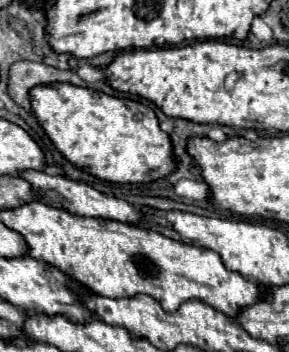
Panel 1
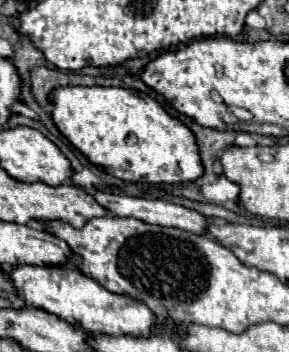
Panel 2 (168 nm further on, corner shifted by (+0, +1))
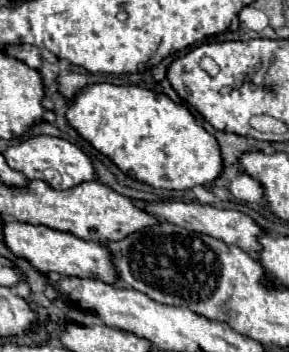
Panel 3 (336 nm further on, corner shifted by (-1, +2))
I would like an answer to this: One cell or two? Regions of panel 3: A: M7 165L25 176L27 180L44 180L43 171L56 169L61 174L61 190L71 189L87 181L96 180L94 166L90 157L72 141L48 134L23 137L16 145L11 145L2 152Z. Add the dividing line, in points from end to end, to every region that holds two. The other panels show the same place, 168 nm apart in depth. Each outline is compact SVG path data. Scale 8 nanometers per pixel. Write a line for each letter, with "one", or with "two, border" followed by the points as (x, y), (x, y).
A: one

